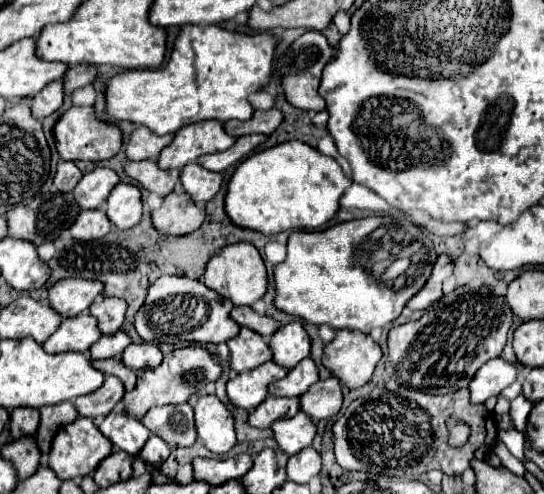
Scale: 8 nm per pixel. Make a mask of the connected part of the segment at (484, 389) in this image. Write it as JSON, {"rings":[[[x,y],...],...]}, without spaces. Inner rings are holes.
{"rings":[[[493,358],[481,366],[469,384],[471,402],[485,402],[489,396],[499,396],[503,388],[517,380],[517,364],[505,358]]]}

